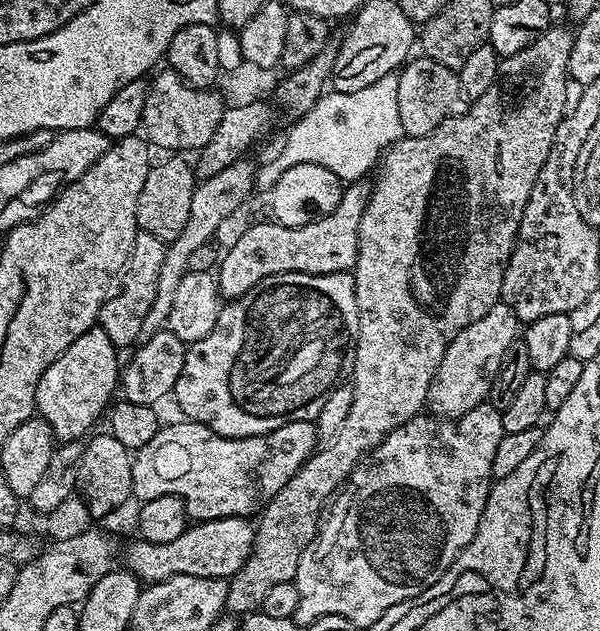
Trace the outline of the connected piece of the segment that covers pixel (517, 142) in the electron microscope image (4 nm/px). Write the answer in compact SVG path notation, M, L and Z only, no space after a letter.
M549 24L540 36L535 37L526 47L522 47L522 51L518 51L518 55L503 58L500 63L499 79L493 83L490 91L486 91L486 95L475 98L461 117L446 119L441 125L434 127L434 131L430 131L426 135L417 137L405 135L395 141L390 148L384 150L378 162L378 173L381 173L381 177L377 179L376 185L374 181L371 186L368 194L368 206L366 211L362 211L362 223L358 223L358 259L356 268L351 270L354 279L354 299L358 303L358 335L356 336L356 354L350 366L350 377L352 373L350 384L354 395L354 403L350 403L350 416L346 418L342 431L338 431L338 439L317 448L307 463L292 476L290 483L286 483L286 487L282 487L282 491L278 491L278 495L274 495L274 499L270 499L259 514L258 520L255 522L256 538L254 547L250 551L250 557L246 559L246 563L242 563L242 567L228 581L224 607L229 614L247 615L257 612L263 597L277 583L295 581L298 559L302 559L302 551L306 551L306 547L316 537L322 524L322 514L325 512L330 498L348 480L356 462L363 461L368 452L376 448L376 444L387 433L394 431L396 427L402 427L412 417L421 416L422 410L428 404L428 392L432 381L436 378L436 370L440 368L442 359L446 355L446 347L450 347L454 335L458 335L458 331L462 331L470 323L478 323L478 319L482 319L482 315L486 315L486 311L490 311L490 307L501 304L502 279L506 271L506 263L512 254L512 248L516 245L518 227L522 223L522 211L526 211L526 203L530 199L530 191L534 191L538 171L542 171L542 163L546 163L546 155L550 155L550 143L554 143L554 131L558 131L558 123L564 118L563 103L566 99L566 83L569 81L568 60L570 59L573 30L556 24Z

